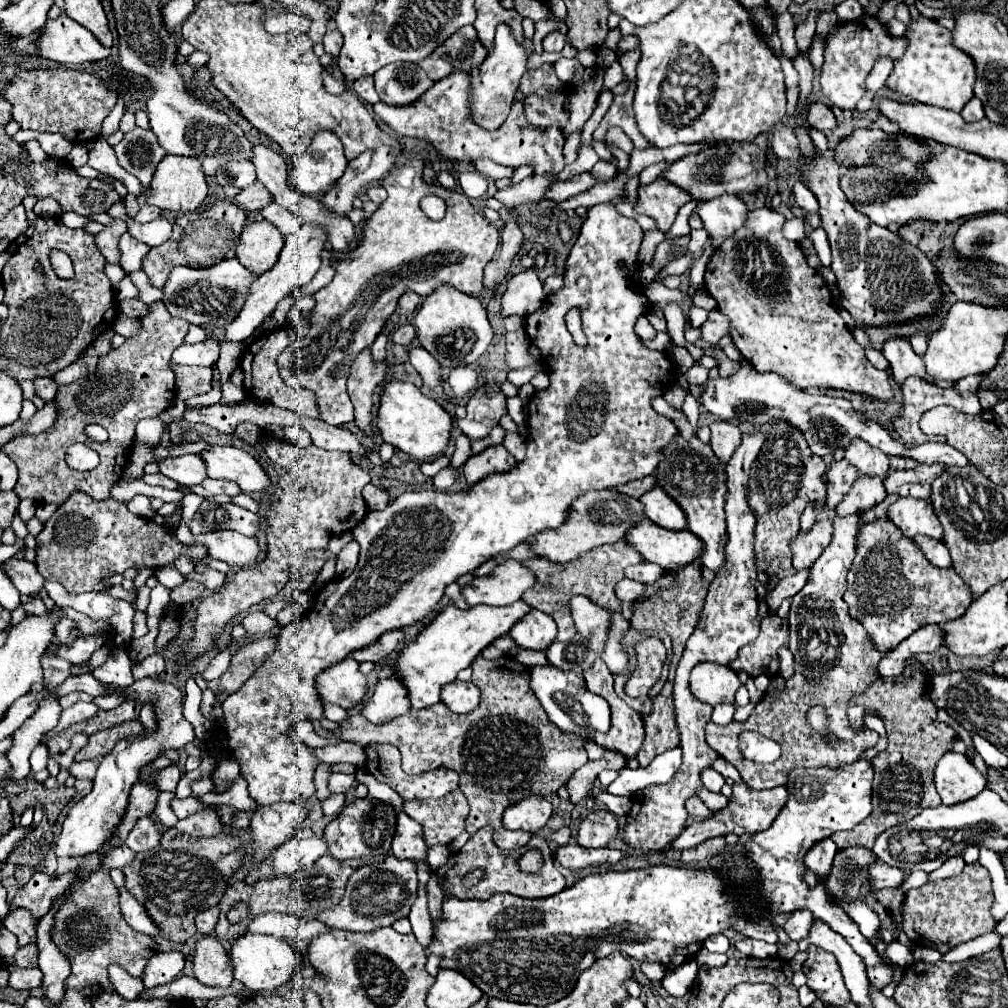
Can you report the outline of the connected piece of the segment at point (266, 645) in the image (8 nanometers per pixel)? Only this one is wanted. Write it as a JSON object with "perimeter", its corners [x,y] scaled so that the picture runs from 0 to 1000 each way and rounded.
{"perimeter":[[[256,632],[250,638],[238,642],[230,650],[226,666],[214,676],[206,676],[206,684],[220,697],[228,688],[242,680],[242,676],[252,668],[252,664],[256,664],[256,660],[264,654],[264,650],[272,646],[272,640],[274,640],[272,632]]]}

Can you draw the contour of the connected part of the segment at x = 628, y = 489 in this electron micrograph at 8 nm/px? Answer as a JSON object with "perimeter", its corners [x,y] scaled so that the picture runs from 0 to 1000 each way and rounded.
{"perimeter":[[[637,473],[637,475],[633,475],[633,477],[625,477],[623,481],[613,481],[613,483],[609,483],[613,489],[621,489],[621,491],[625,491],[625,493],[637,493],[641,487],[645,487],[645,485],[649,485],[649,473]]]}

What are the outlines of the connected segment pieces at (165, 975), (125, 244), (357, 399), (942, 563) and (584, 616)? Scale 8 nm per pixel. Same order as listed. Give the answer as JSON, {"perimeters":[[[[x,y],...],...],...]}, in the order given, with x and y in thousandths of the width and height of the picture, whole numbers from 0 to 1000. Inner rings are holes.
{"perimeters":[[[[177,943],[153,945],[153,949],[149,949],[149,953],[147,953],[147,957],[139,969],[143,975],[143,983],[139,985],[139,991],[151,993],[153,989],[149,989],[147,983],[157,979],[157,977],[165,977],[165,975],[173,973],[181,961],[183,961],[181,945],[177,945]]],[[[123,231],[117,239],[117,249],[119,249],[119,265],[123,267],[123,271],[131,271],[137,269],[141,263],[141,255],[149,249],[149,245],[137,237],[133,237],[131,233]]],[[[361,346],[351,356],[351,364],[347,366],[345,388],[353,406],[353,424],[363,432],[369,432],[367,426],[369,406],[371,406],[369,390],[381,378],[381,372],[383,372],[383,360],[381,358],[371,360],[367,354],[367,346]]],[[[909,531],[905,533],[907,541],[911,541],[911,545],[917,549],[917,553],[923,557],[923,561],[935,564],[935,563],[942,563],[942,547],[935,541],[935,537],[917,533],[917,531]]],[[[581,592],[567,594],[567,612],[573,628],[565,636],[548,638],[540,648],[546,660],[573,668],[573,662],[583,664],[587,660],[587,652],[583,652],[585,646],[589,650],[597,648],[605,614],[599,604],[593,604],[593,600]]]]}

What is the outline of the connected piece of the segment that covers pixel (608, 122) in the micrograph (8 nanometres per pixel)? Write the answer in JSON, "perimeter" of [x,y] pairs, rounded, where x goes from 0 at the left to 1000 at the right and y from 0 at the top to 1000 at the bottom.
{"perimeter":[[[631,80],[625,82],[623,90],[617,94],[609,94],[609,100],[603,108],[603,112],[599,114],[595,126],[589,132],[589,138],[599,138],[599,132],[603,126],[615,125],[620,133],[627,139],[629,146],[632,148],[641,148],[644,146],[642,139],[635,133],[631,126],[631,118],[629,118],[629,108],[627,108],[627,100],[629,100],[629,90],[631,90]]]}

